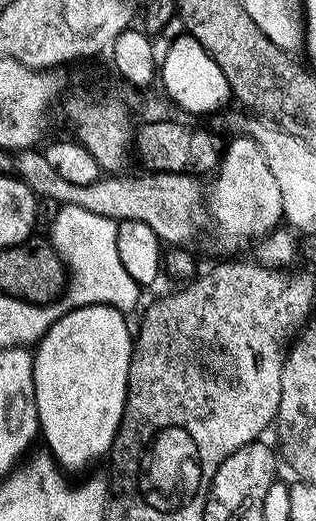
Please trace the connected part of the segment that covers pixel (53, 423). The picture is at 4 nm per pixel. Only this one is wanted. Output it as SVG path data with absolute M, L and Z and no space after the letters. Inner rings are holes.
M86 305L80 309L68 309L62 317L49 327L47 334L34 346L31 362L33 363L33 395L35 396L35 406L37 407L37 419L39 420L39 433L41 441L45 444L46 452L55 459L55 464L64 471L70 469L83 469L86 465L94 463L98 457L106 458L111 451L111 444L115 438L115 432L119 429L119 424L123 418L123 408L127 398L127 380L129 379L129 367L131 366L131 355L133 352L133 329L127 326L124 310L115 309L112 305Z

